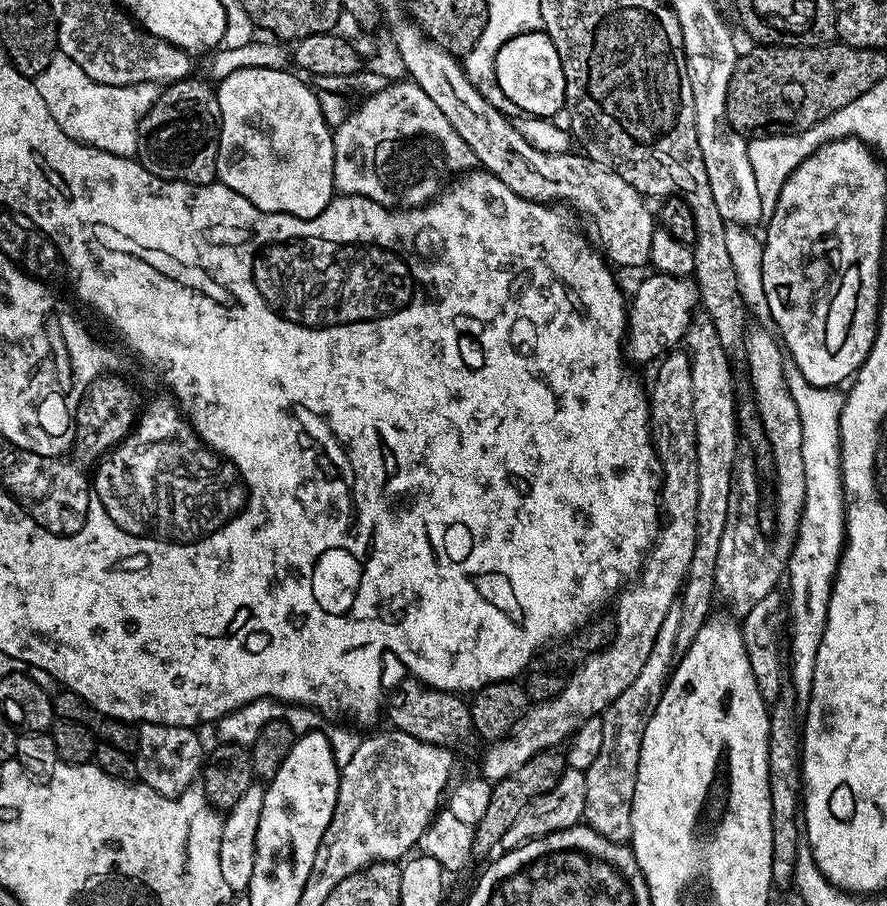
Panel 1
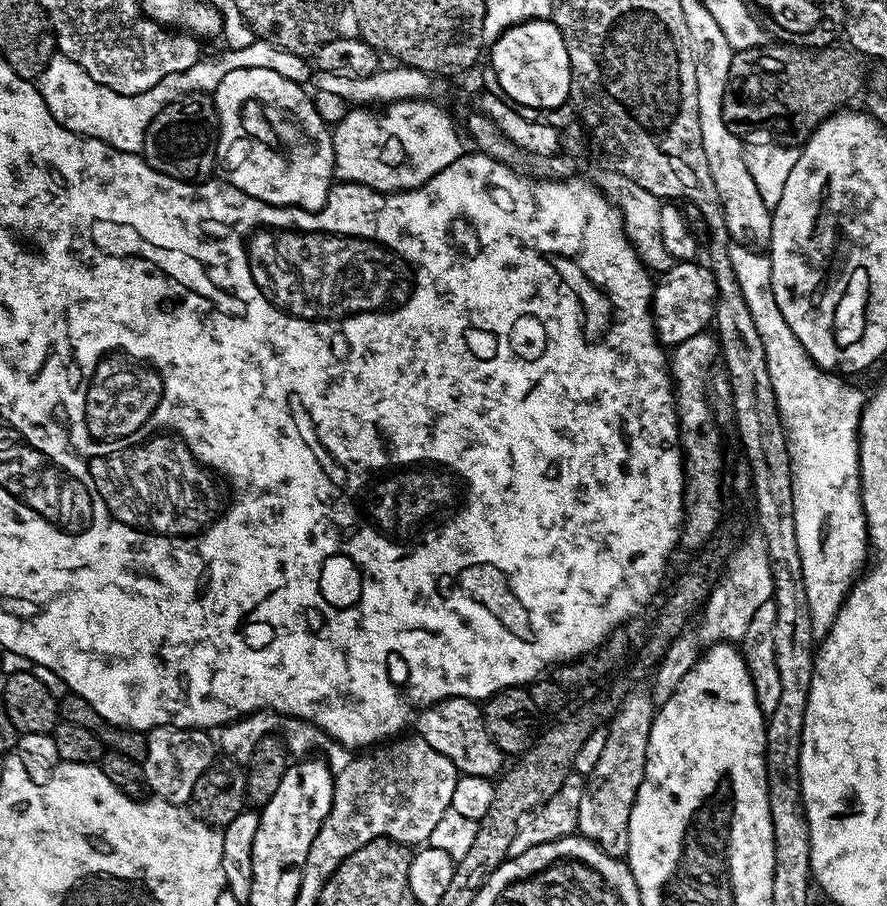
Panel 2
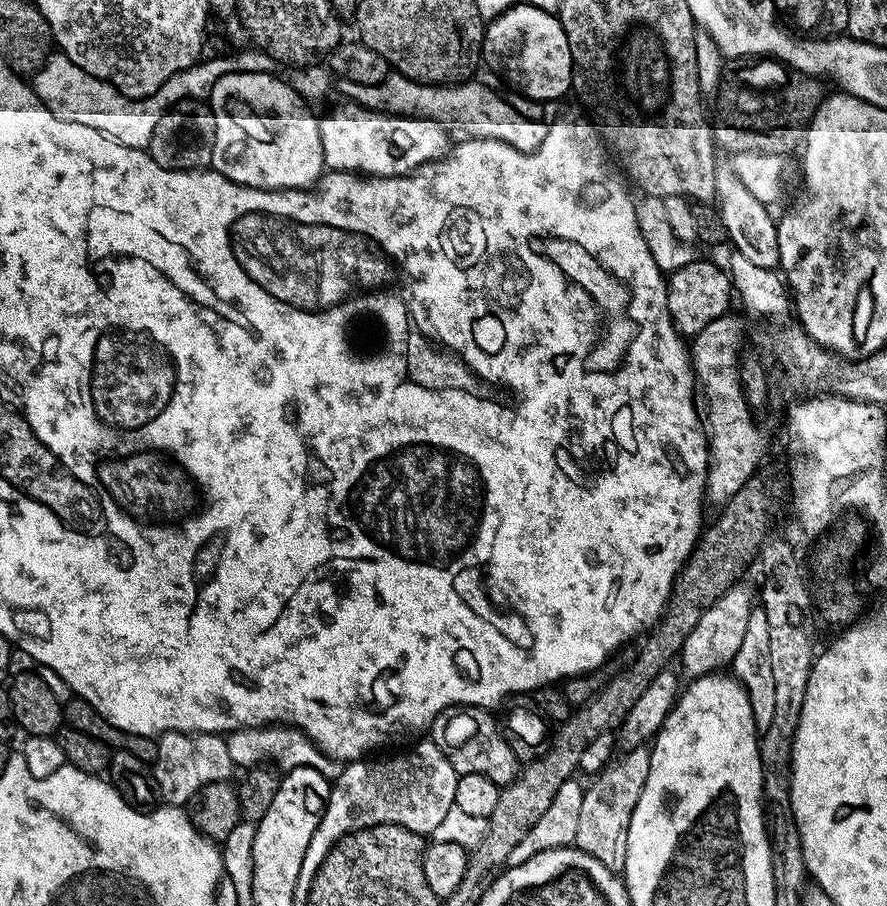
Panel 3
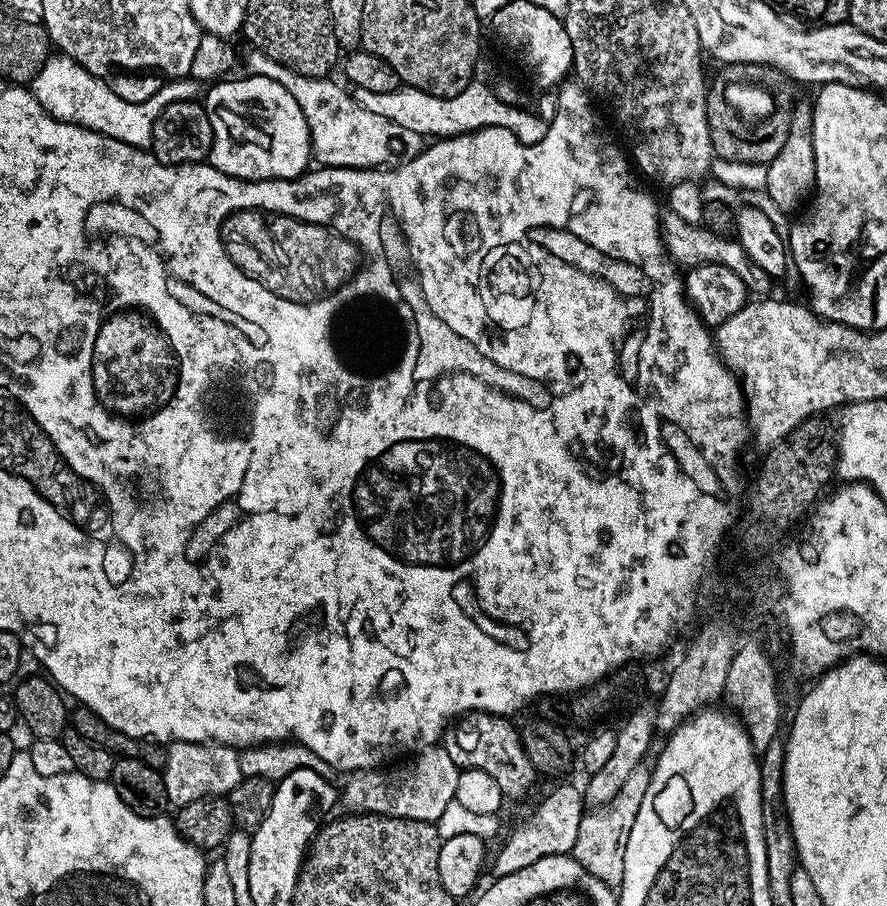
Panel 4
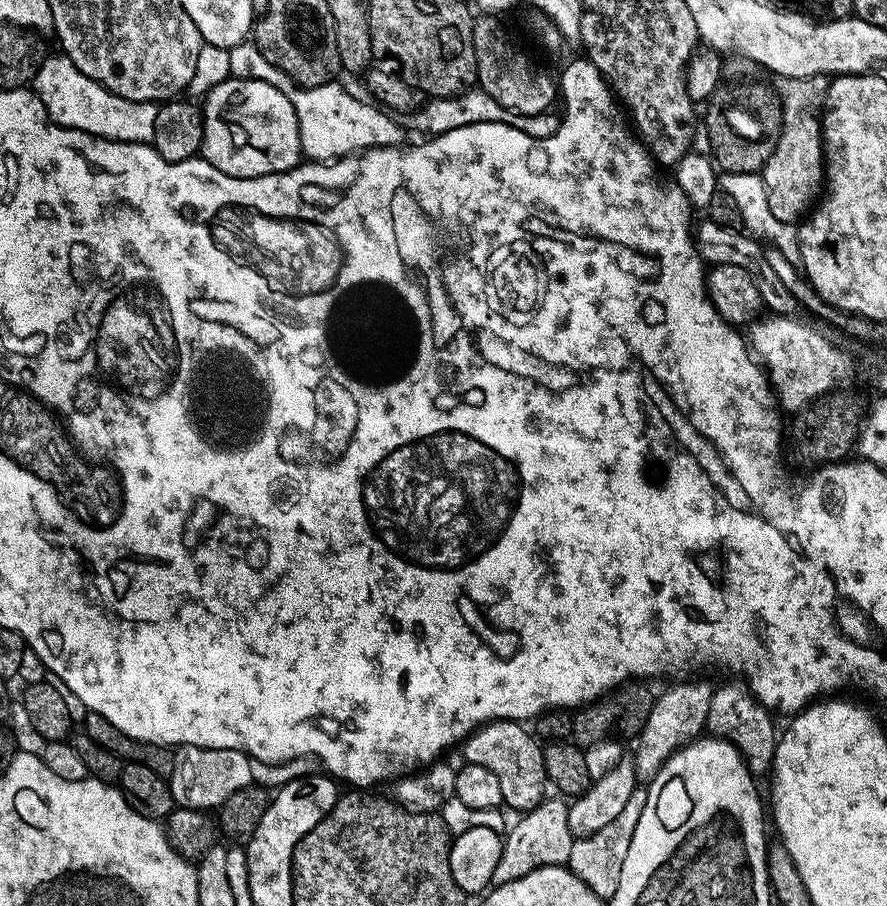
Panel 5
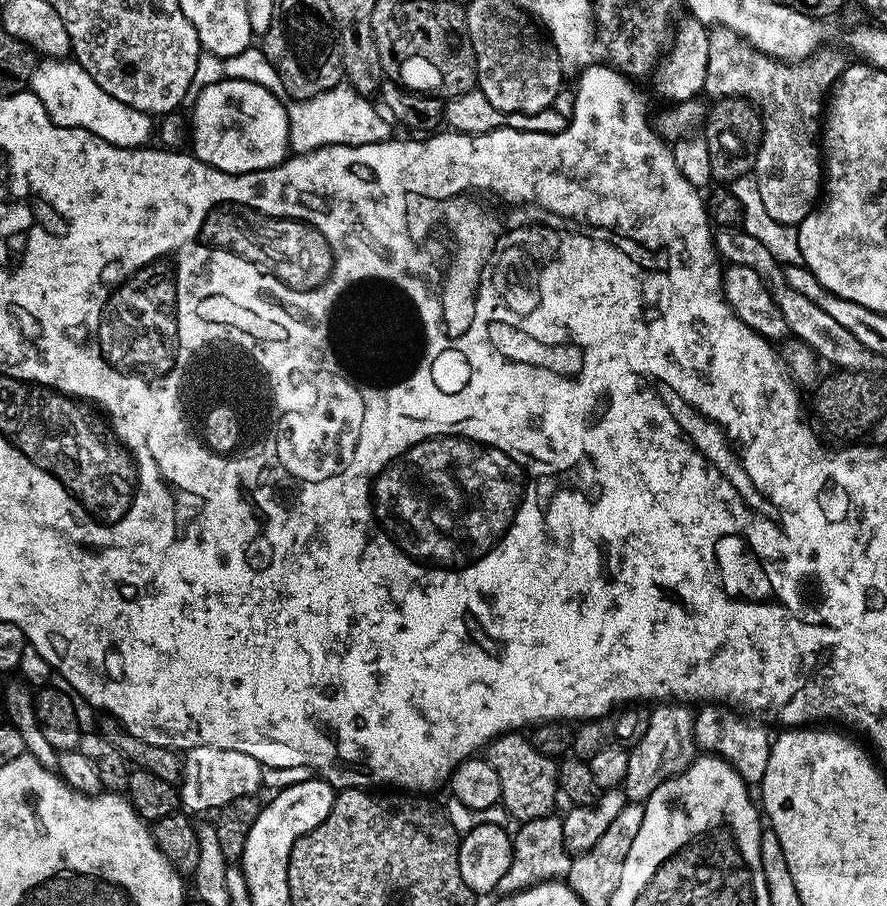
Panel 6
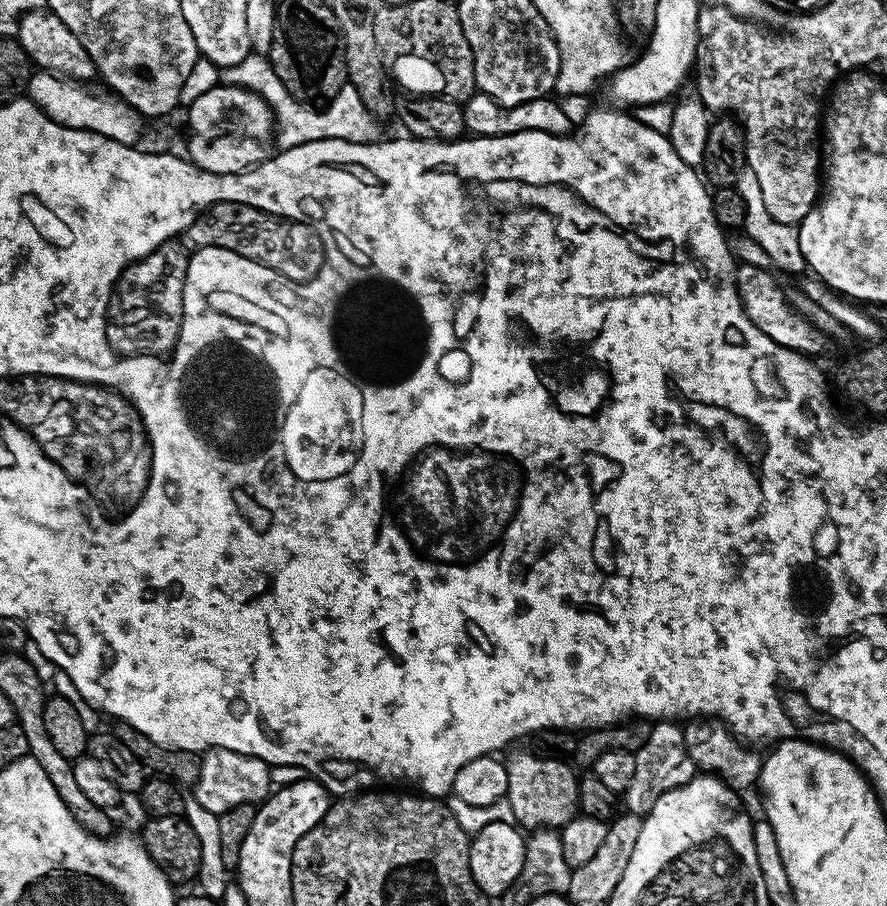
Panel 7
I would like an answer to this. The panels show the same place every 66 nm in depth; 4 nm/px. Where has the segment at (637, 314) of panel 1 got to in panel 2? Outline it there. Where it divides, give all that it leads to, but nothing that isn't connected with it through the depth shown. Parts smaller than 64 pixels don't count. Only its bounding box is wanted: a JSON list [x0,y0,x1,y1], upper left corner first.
[652,261,717,348]

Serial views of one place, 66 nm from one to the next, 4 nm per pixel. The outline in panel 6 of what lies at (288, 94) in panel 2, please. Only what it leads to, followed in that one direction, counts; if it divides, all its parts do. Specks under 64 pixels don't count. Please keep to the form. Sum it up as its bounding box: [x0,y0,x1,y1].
[190,78,290,173]

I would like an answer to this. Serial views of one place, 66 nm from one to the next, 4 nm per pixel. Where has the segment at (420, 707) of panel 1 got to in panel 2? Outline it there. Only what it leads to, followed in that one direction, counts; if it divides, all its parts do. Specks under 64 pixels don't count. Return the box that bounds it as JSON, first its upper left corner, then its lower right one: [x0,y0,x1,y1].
[414,696,505,778]

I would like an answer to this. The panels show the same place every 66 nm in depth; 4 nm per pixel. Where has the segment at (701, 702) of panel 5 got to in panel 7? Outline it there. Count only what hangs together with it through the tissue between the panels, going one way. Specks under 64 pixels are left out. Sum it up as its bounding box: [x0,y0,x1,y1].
[622,722,698,816]

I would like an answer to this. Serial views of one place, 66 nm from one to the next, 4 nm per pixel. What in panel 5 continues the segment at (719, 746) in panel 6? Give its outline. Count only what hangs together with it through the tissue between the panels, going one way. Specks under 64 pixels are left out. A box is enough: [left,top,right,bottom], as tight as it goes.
[706,683,778,777]

